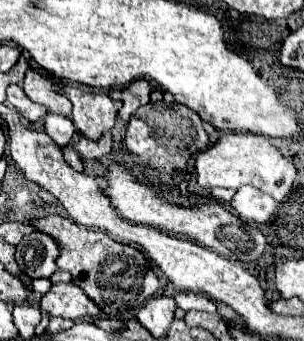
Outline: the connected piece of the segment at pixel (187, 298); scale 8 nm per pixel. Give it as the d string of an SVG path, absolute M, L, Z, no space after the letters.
M178 292L174 296L176 306L182 310L204 310L204 312L216 312L216 304L202 294L196 292Z

